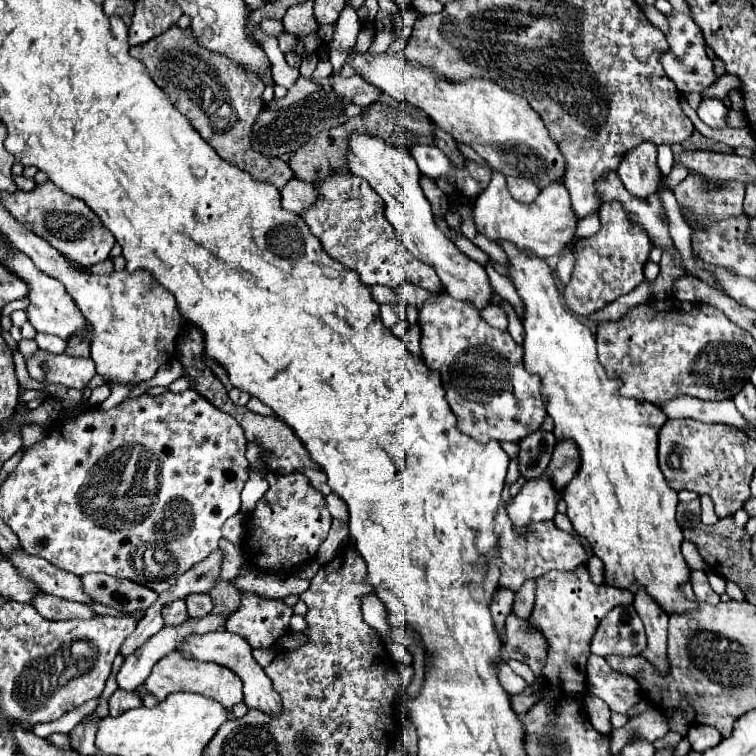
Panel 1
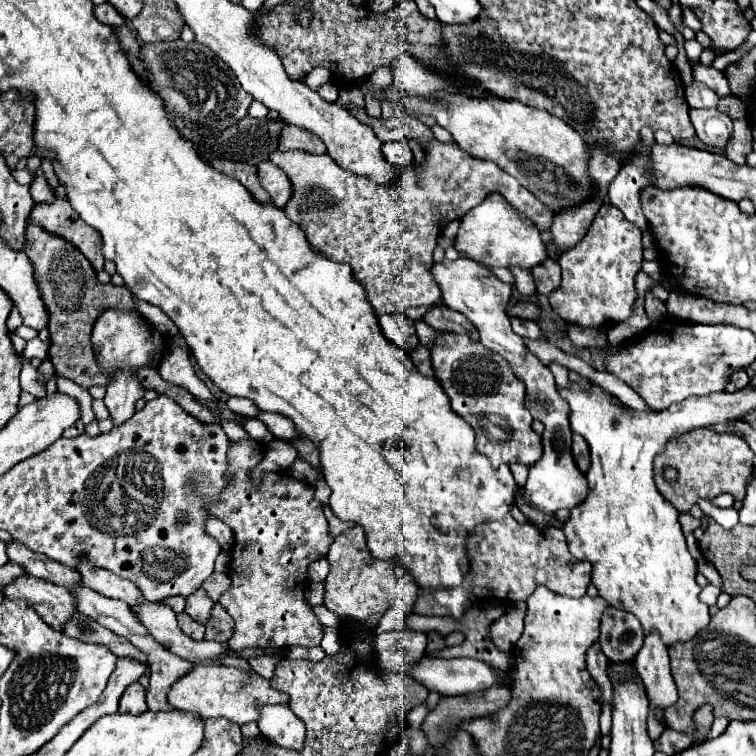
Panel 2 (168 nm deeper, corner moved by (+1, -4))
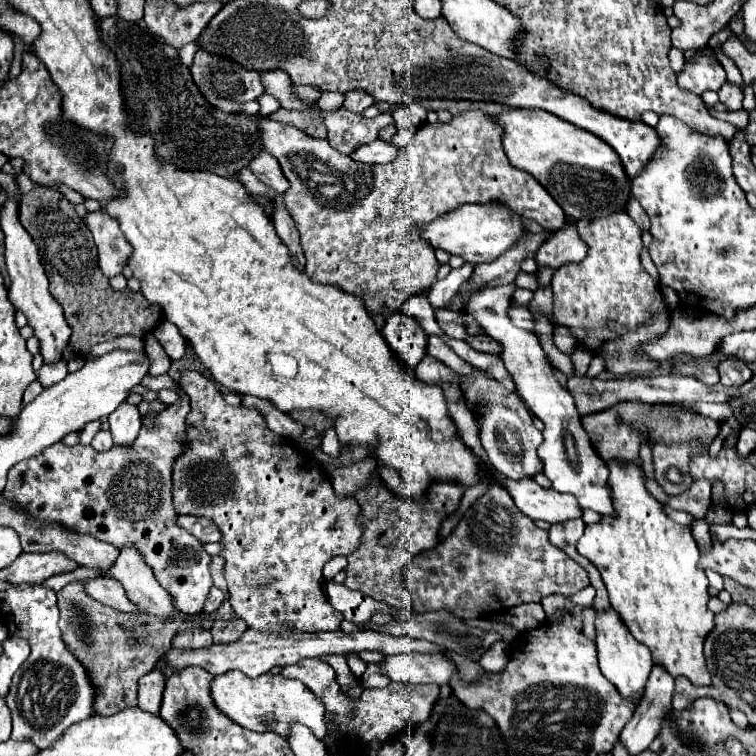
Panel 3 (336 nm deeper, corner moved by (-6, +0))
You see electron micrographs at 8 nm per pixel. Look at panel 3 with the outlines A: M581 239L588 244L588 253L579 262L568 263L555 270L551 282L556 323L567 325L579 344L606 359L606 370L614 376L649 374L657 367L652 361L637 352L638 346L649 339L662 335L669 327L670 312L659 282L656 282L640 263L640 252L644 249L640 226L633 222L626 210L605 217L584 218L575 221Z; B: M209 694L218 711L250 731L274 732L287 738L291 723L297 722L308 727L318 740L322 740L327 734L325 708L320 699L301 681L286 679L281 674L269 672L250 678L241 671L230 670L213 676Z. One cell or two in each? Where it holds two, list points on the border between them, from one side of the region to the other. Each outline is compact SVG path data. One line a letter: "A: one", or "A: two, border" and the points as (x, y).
A: one
B: one

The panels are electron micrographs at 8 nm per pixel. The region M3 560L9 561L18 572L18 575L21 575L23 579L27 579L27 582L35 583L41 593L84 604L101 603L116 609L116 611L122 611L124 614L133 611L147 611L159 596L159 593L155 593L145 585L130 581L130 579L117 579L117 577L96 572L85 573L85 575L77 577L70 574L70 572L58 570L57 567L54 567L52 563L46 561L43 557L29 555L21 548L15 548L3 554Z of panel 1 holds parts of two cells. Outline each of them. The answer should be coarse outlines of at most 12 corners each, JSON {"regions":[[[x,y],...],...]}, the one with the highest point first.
{"regions":[[[21,548],[3,554],[41,593],[93,603],[80,577]],[[85,573],[93,602],[124,614],[147,611],[159,596],[145,585]]]}

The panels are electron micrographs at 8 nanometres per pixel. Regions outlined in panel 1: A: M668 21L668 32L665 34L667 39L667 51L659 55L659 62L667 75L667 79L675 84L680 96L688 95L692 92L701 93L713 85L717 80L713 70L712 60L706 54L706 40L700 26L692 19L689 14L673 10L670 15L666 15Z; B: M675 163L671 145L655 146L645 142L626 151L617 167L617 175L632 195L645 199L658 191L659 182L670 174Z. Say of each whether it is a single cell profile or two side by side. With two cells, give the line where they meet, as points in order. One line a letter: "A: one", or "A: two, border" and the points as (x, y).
A: one
B: two, border (657, 146), (657, 168), (663, 175)

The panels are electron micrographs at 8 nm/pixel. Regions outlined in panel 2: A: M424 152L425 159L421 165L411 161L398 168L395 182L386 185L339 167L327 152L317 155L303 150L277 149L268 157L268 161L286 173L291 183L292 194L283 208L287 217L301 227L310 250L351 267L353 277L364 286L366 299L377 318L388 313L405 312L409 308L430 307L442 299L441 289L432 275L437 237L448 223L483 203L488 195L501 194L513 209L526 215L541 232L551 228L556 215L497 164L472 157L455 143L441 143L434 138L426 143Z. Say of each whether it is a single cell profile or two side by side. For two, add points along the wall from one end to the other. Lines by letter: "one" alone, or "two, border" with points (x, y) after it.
A: one

